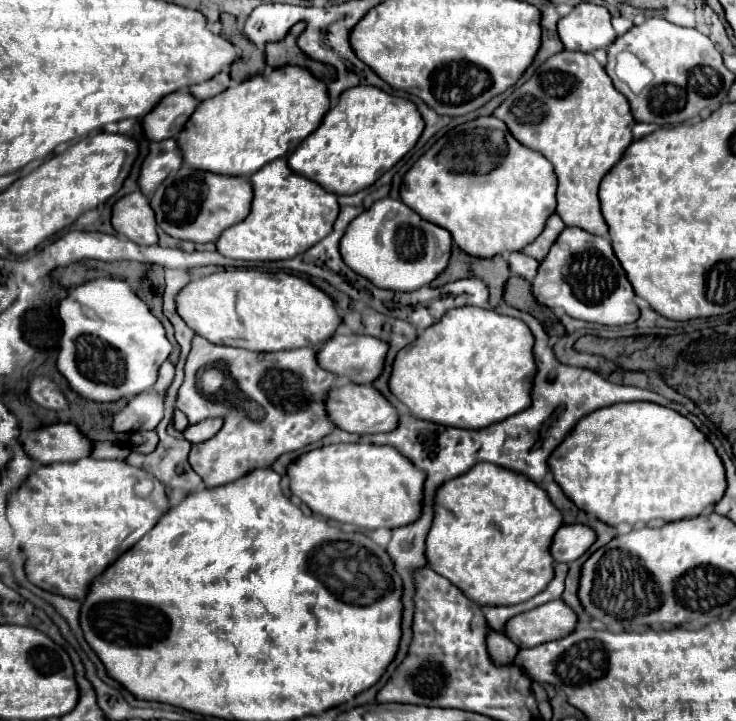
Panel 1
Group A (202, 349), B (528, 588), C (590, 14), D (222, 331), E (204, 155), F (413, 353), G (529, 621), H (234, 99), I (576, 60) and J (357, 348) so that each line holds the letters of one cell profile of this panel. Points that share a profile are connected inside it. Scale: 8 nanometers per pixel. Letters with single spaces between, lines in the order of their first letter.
A
B
C
D
E H
F
G
I
J

